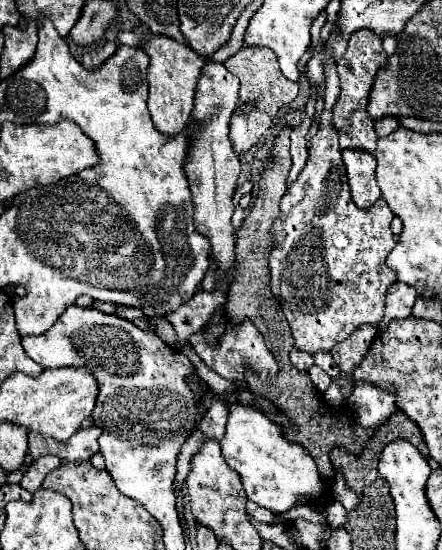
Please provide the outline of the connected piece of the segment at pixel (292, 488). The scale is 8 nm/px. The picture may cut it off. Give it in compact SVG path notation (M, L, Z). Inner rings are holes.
M236 402L230 408L226 434L220 440L220 446L226 464L240 474L248 498L274 514L294 508L298 498L318 498L322 492L322 478L308 452L300 444L286 440L282 426L268 420L252 406Z

